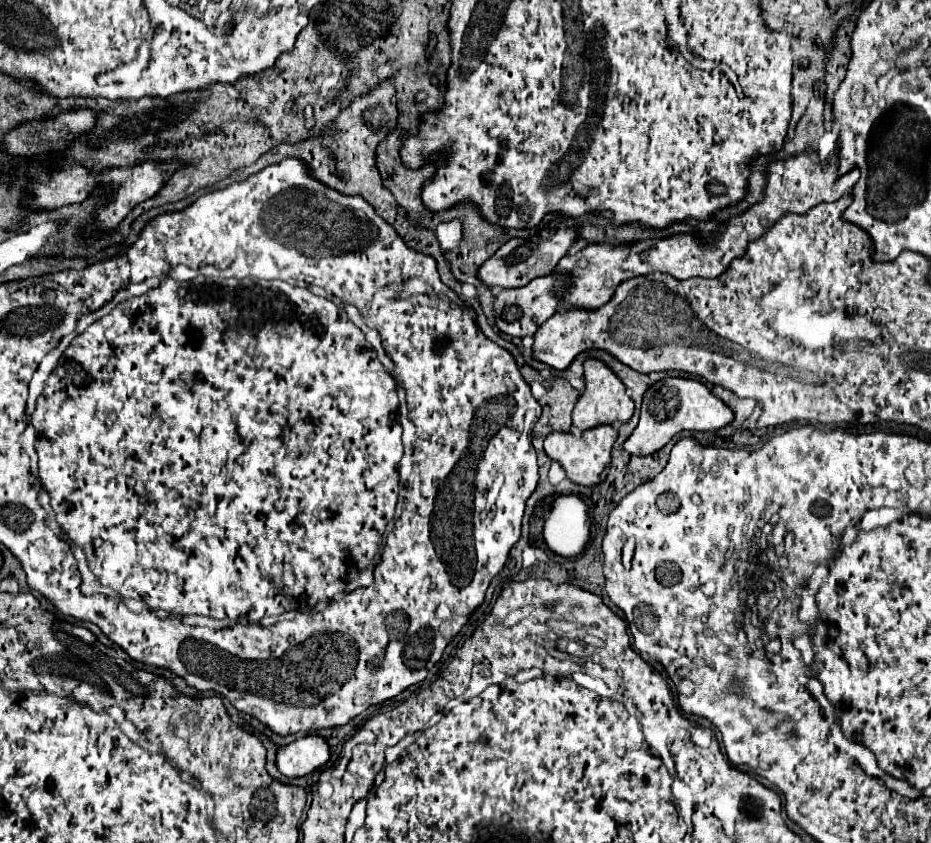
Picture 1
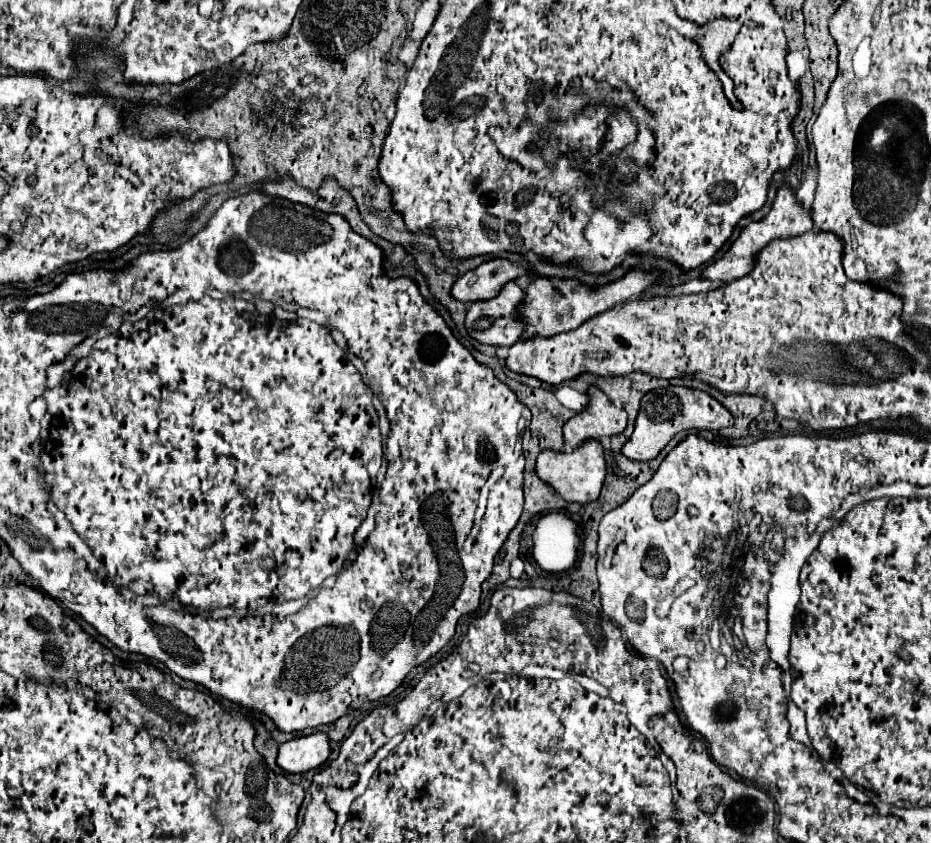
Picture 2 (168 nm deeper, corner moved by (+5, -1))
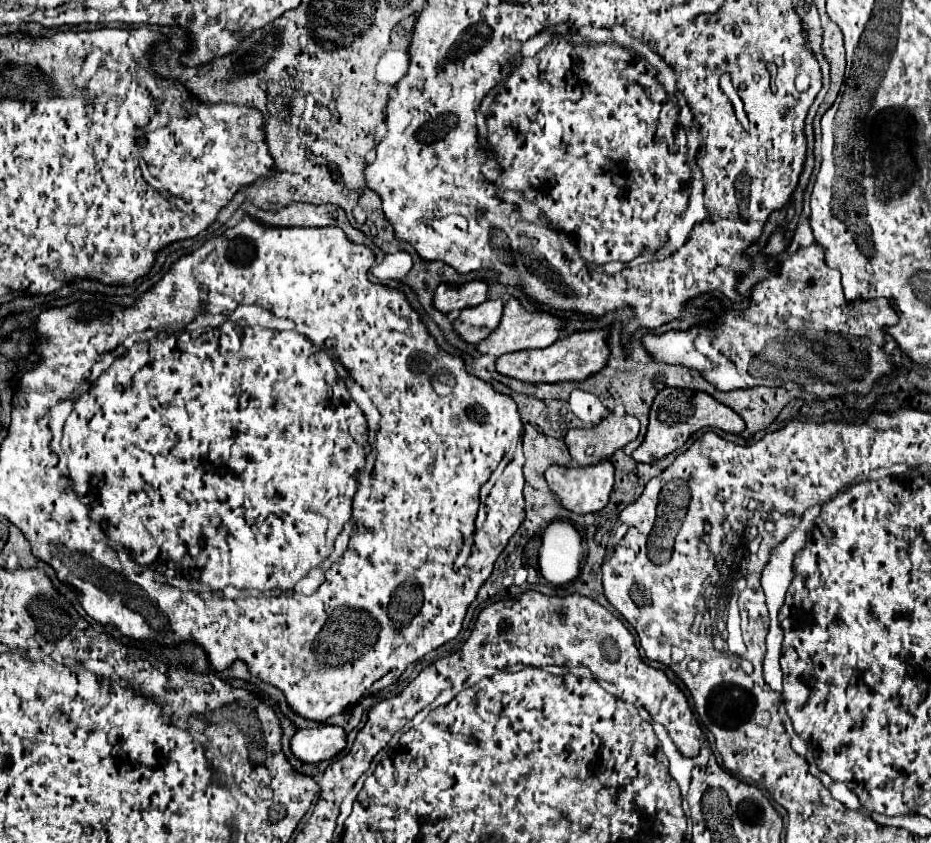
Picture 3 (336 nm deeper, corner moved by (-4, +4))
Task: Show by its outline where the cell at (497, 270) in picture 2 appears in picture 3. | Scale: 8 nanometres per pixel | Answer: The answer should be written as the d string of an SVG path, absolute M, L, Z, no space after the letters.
M470 281L464 285L446 285L442 283L434 291L434 307L442 313L476 307L488 297L488 285L484 281Z

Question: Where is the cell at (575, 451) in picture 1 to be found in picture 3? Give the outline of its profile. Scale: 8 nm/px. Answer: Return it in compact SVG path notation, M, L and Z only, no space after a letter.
M610 461L600 463L600 467L548 467L546 483L550 491L560 499L562 507L572 513L598 513L606 507L610 499L610 491L614 485L614 467Z

